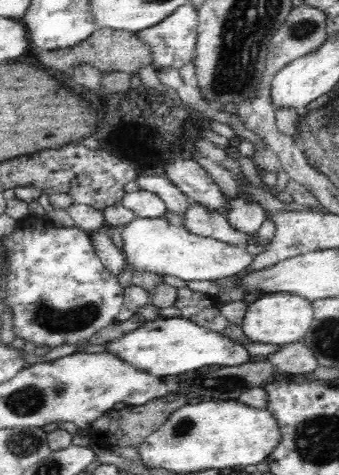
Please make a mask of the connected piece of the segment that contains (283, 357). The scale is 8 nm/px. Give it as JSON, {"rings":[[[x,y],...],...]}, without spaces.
{"rings":[[[303,341],[281,346],[275,354],[269,354],[267,361],[279,374],[305,375],[319,367],[313,351]]]}

